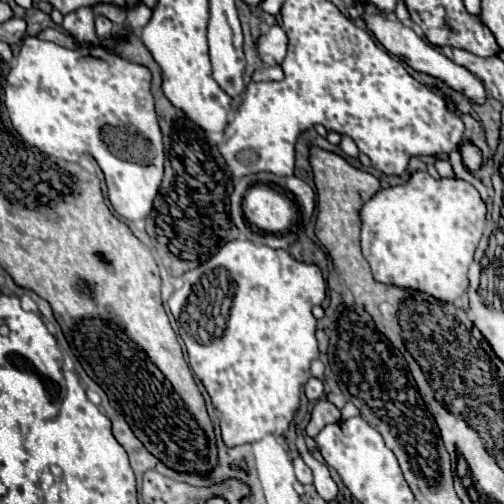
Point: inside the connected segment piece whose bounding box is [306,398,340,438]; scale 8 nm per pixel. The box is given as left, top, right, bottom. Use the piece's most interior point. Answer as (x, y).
(324, 413)

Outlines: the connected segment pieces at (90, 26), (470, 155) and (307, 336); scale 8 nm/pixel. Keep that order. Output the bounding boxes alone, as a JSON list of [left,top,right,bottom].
[[64,8,100,46],[458,140,484,172],[168,240,326,448]]

